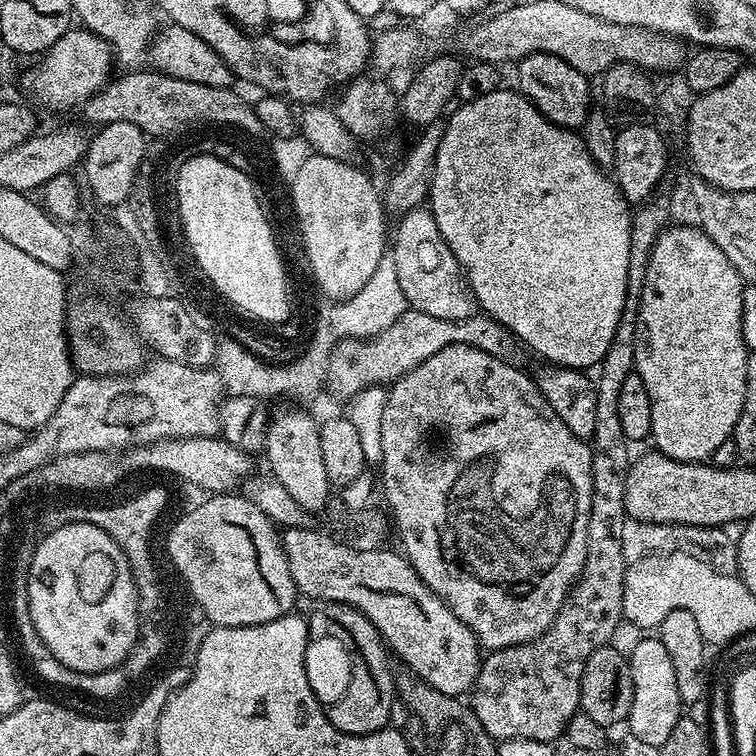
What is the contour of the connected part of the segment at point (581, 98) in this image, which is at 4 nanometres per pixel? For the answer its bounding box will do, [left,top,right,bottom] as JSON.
[516,54,593,129]

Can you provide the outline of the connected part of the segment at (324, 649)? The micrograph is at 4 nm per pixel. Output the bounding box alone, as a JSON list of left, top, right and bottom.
[306,604,396,736]

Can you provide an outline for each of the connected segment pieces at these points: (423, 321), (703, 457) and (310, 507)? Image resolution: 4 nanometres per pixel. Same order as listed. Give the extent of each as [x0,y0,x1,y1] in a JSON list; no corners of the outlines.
[[326,309,518,398],[633,224,749,464],[266,408,334,513]]

